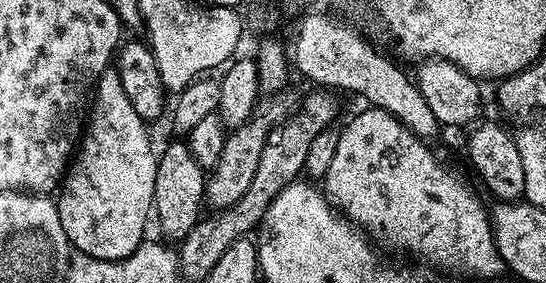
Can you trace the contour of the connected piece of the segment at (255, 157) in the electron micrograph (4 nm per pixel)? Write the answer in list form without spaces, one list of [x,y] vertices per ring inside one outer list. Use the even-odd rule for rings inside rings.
[[[275,95],[264,100],[244,125],[238,125],[226,134],[219,161],[210,170],[205,181],[205,201],[208,206],[212,205],[212,210],[222,211],[237,204],[241,195],[249,191],[249,183],[253,183],[253,175],[257,175],[257,165],[261,163],[261,151],[271,132],[284,124],[296,108],[297,101],[285,96]]]

